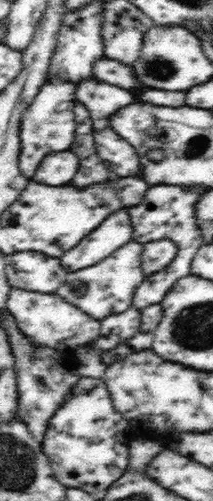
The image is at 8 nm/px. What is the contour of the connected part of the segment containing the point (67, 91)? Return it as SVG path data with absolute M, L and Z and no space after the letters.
M46 81L41 87L32 104L24 111L20 124L19 162L22 174L32 179L34 170L40 162L50 154L64 148L70 148L76 138L76 121L74 106L77 100L77 83L70 81Z

